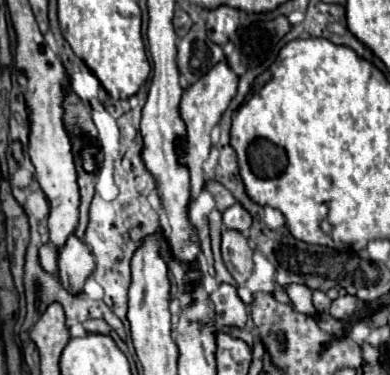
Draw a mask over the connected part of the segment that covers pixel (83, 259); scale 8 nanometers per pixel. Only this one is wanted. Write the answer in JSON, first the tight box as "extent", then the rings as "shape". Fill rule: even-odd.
{"extent":[57,235,95,293],"shape":[[[71,235],[57,255],[59,281],[69,293],[79,293],[85,279],[93,273],[95,261],[89,247],[75,235]]]}

